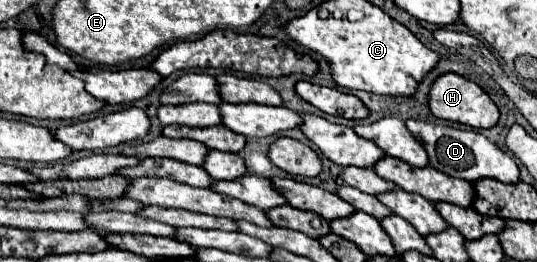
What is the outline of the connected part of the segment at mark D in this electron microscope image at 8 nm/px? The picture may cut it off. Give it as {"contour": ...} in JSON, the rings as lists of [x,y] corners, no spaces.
{"contour":[[[414,119],[406,121],[406,127],[424,145],[424,149],[430,157],[430,165],[450,177],[460,177],[466,181],[478,181],[478,179],[490,177],[500,183],[518,183],[520,181],[520,169],[518,169],[516,161],[508,153],[504,153],[498,145],[490,143],[482,133],[414,121]]]}

